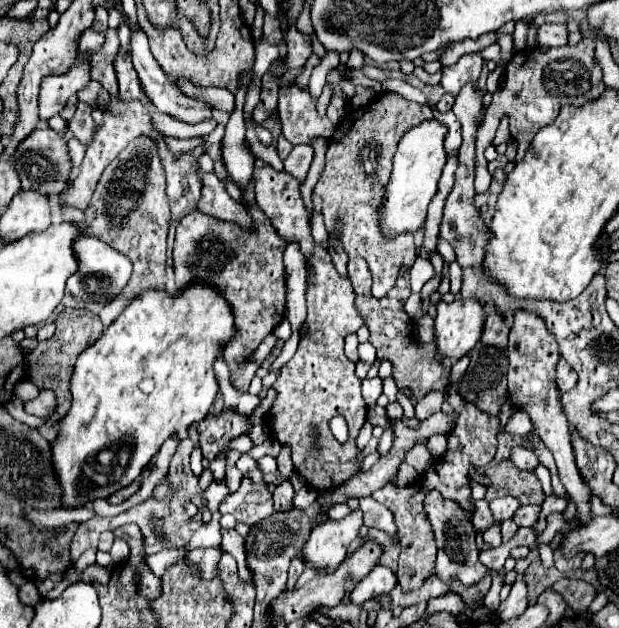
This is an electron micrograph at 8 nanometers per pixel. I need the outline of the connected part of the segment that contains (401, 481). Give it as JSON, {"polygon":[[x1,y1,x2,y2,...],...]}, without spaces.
{"polygon":[[402,462,393,484,397,487,406,487,417,481,419,476,419,473,412,466]]}

